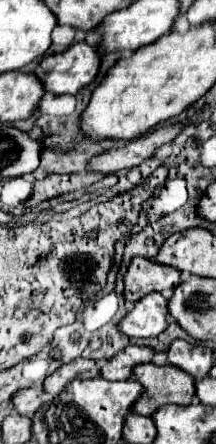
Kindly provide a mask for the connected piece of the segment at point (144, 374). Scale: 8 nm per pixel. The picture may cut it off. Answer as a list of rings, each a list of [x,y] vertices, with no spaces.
[[[139,364],[133,374],[145,386],[145,394],[133,404],[135,414],[151,416],[165,404],[191,404],[195,398],[195,380],[173,364]]]

